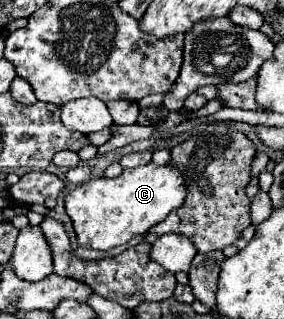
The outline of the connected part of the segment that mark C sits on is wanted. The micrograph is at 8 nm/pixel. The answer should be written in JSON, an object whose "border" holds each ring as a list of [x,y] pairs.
{"border":[[[137,166],[123,170],[117,178],[95,178],[77,186],[65,196],[65,208],[73,220],[77,242],[83,248],[109,250],[129,242],[135,236],[147,234],[149,228],[163,222],[173,210],[185,202],[185,180],[171,166]]]}

